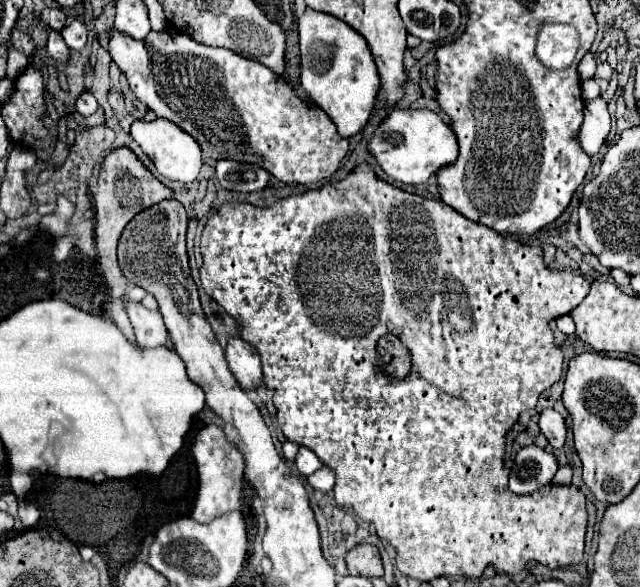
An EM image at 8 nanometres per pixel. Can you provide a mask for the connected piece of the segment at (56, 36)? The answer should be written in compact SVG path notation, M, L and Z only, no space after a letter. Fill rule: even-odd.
M50 31L50 33L48 33L46 51L48 51L50 57L56 59L56 61L68 61L68 55L70 55L68 45L66 45L64 39L60 37L60 33L56 33L56 31Z

